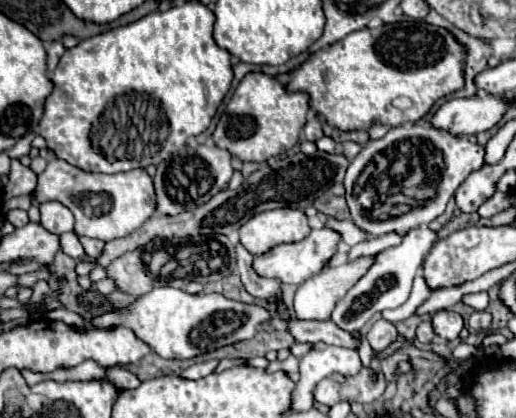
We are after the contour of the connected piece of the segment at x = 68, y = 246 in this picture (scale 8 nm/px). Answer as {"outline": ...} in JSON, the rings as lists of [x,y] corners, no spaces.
{"outline":[[[63,233],[59,239],[61,239],[61,251],[63,253],[71,255],[73,259],[85,259],[85,251],[83,251],[75,233]]]}

